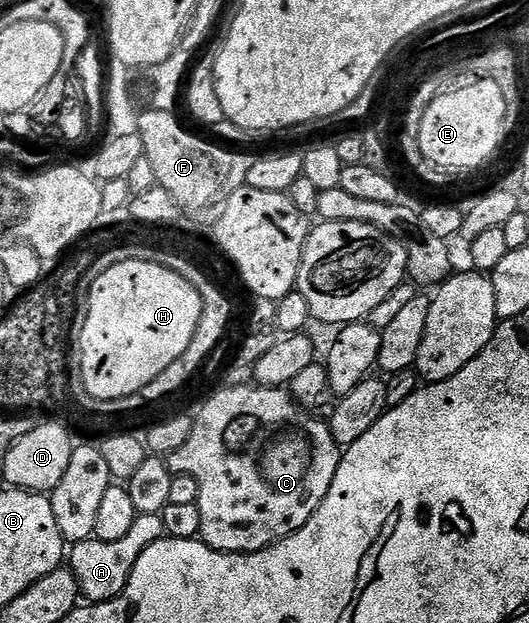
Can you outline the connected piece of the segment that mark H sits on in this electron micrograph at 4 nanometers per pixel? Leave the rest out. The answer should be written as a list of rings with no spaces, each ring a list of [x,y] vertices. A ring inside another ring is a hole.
[[[127,260],[107,268],[93,282],[87,295],[85,323],[79,326],[79,349],[81,352],[81,375],[87,392],[99,400],[119,400],[139,394],[159,372],[171,368],[187,344],[195,336],[201,319],[202,303],[199,292],[179,272],[171,272],[147,260]]]

